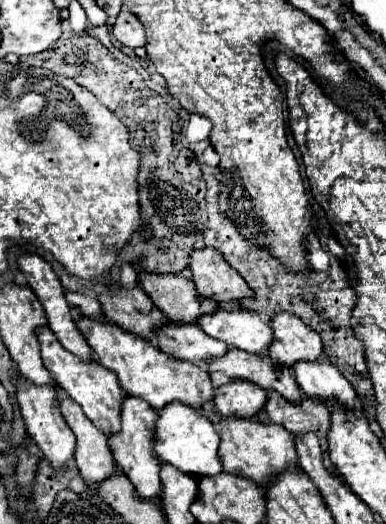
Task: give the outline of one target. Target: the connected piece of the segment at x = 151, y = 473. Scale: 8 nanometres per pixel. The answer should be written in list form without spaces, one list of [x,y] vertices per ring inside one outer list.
[[[126,396],[122,404],[122,430],[120,434],[110,438],[110,450],[118,464],[118,468],[130,478],[136,492],[142,498],[162,498],[162,482],[160,482],[160,458],[154,450],[154,426],[158,420],[158,412],[146,406],[146,402],[138,398]]]

